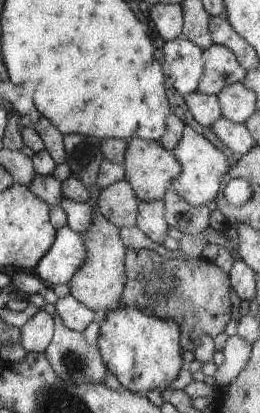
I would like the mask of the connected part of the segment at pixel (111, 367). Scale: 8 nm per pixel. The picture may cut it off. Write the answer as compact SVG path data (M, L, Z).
M121 304L99 316L98 349L103 362L119 384L127 390L145 394L148 390L164 390L181 370L179 325L173 319L162 319L139 307Z

